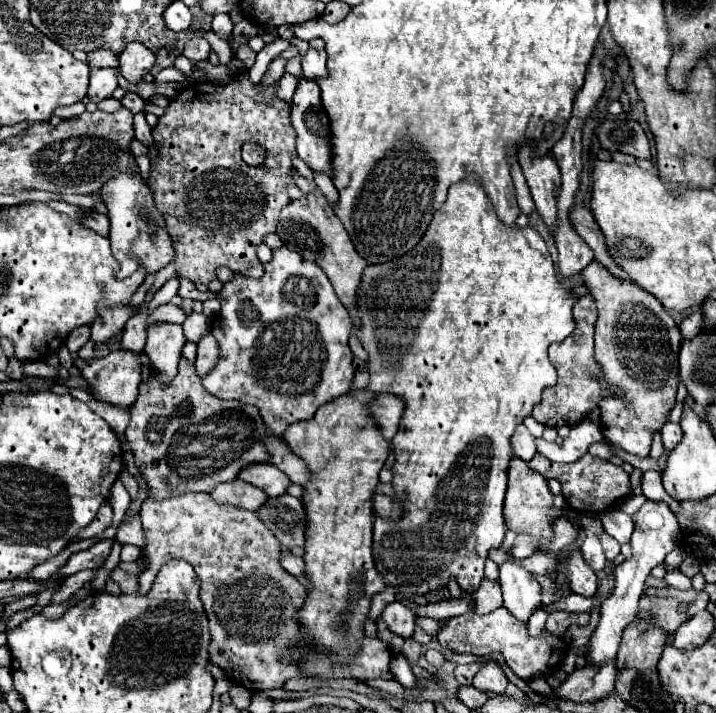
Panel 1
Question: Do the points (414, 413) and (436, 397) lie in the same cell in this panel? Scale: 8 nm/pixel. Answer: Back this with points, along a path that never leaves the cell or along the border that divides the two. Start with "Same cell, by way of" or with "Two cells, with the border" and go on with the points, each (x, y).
Same cell, by way of (429, 409)

